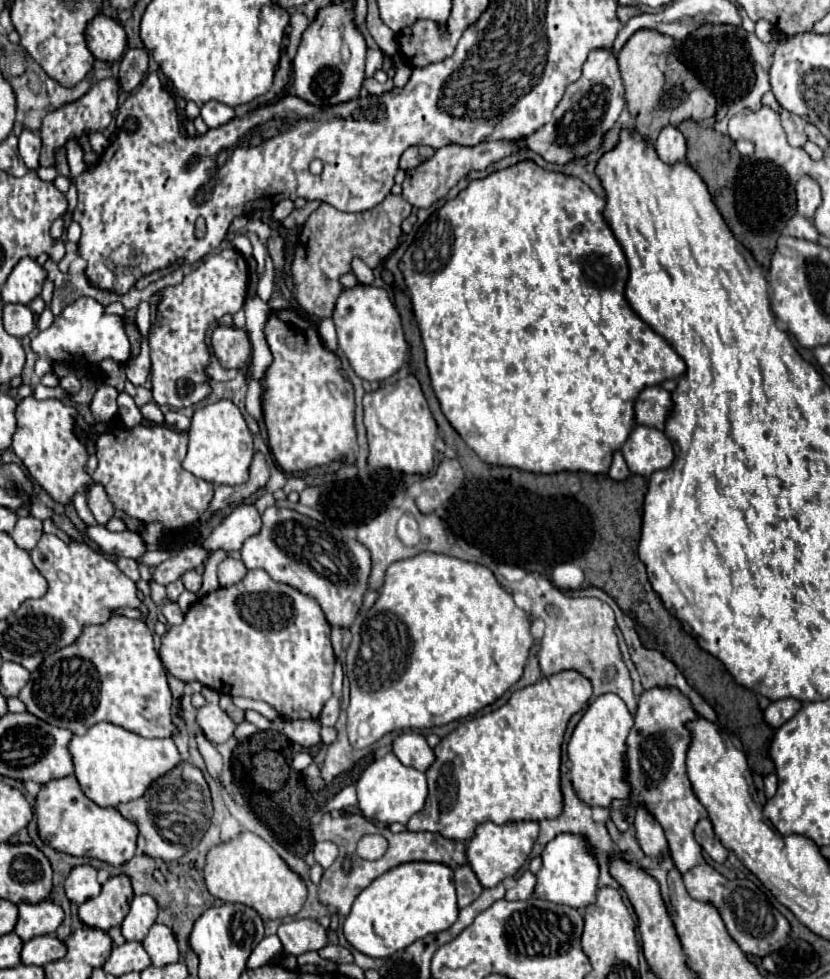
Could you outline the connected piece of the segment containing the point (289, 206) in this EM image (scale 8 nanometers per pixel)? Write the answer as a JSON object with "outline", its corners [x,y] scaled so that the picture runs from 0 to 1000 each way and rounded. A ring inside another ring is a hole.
{"outline":[[[348,203],[340,204],[330,210],[328,215],[328,222],[330,225],[337,227],[343,224],[354,212],[355,210],[353,205]]]}

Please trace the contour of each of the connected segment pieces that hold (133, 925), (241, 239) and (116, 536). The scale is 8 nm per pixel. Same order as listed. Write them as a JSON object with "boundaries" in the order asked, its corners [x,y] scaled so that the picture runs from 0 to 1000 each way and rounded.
{"boundaries":[[[[180,913],[163,915],[158,919],[155,934],[146,944],[151,960],[170,962],[180,952],[180,948],[187,944],[187,938],[189,938],[189,921]]],[[[283,239],[281,245],[278,245],[278,249],[281,249],[293,261],[302,261],[302,247],[300,247],[298,241],[293,241],[293,239]]],[[[107,537],[105,547],[127,564],[136,568],[151,568],[151,570],[170,570],[177,560],[175,552],[165,543],[131,543],[127,537]]]]}

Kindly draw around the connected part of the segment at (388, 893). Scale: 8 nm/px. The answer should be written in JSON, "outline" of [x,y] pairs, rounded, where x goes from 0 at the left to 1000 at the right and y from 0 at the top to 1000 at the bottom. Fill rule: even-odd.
{"outline":[[[488,880],[447,901],[425,921],[416,938],[418,962],[447,979],[466,979],[514,954],[541,950],[551,940],[546,889],[529,880]]]}

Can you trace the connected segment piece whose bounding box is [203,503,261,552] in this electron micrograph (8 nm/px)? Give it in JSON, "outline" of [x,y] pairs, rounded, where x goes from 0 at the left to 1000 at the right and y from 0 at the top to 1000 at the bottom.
{"outline":[[[290,514],[254,543],[245,554],[252,564],[269,560],[271,564],[290,562],[293,554],[314,541],[314,527],[305,515]]]}

